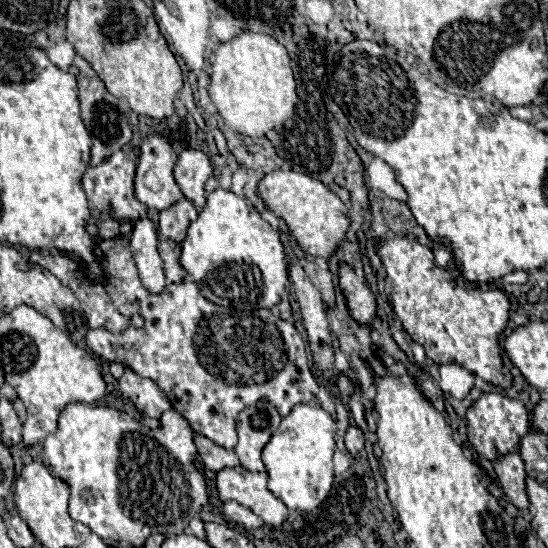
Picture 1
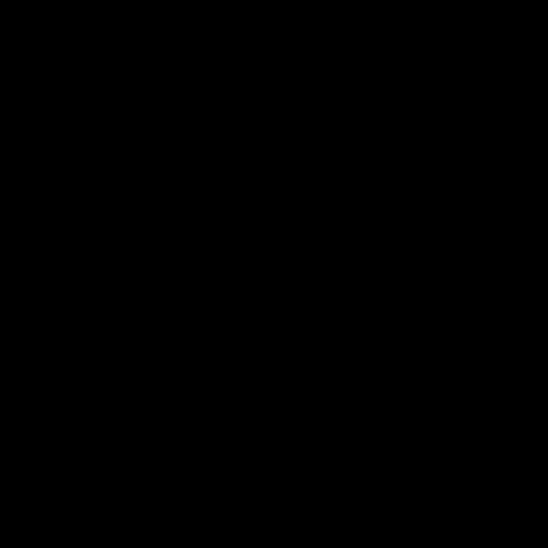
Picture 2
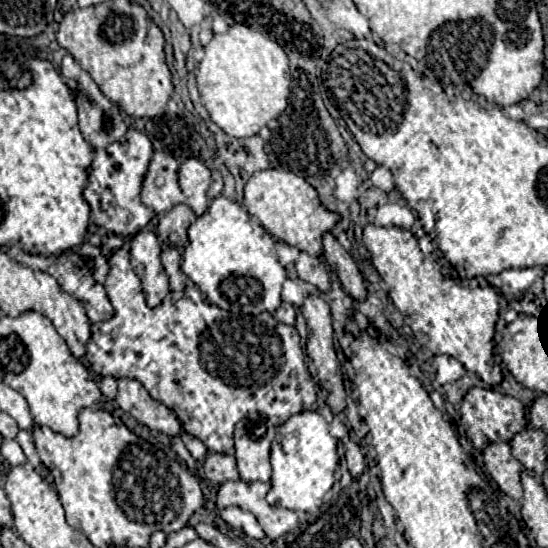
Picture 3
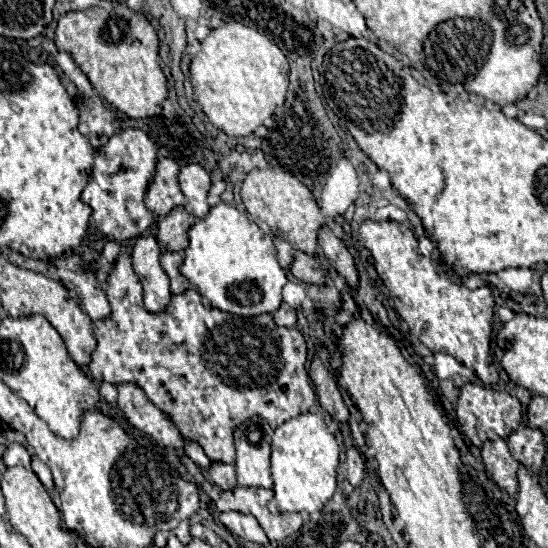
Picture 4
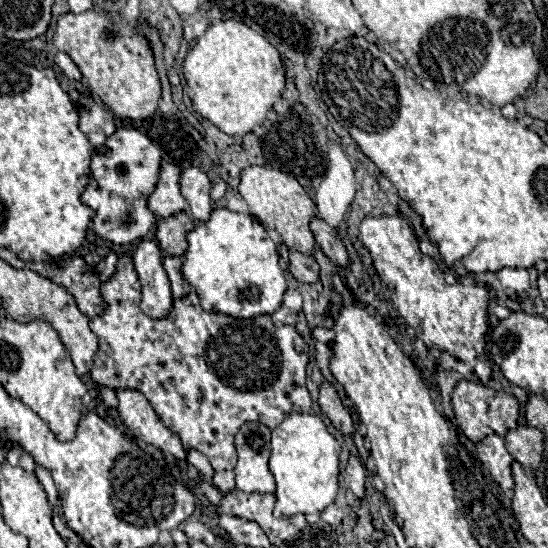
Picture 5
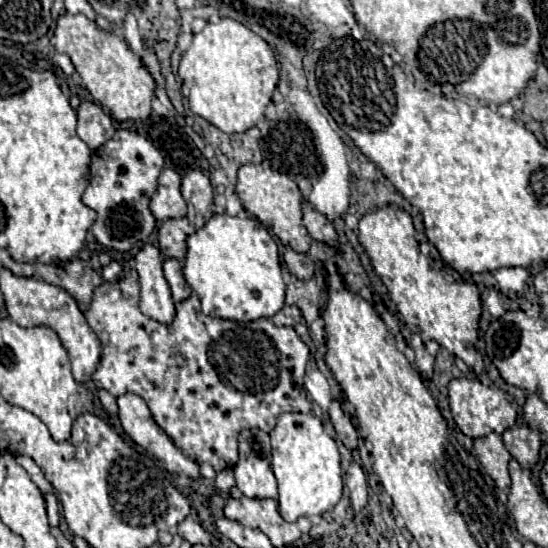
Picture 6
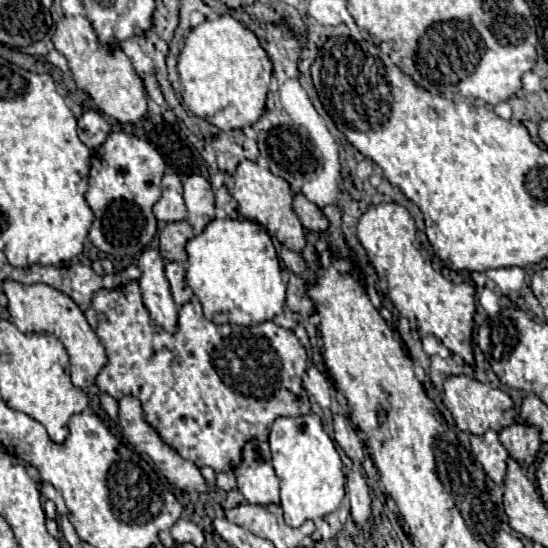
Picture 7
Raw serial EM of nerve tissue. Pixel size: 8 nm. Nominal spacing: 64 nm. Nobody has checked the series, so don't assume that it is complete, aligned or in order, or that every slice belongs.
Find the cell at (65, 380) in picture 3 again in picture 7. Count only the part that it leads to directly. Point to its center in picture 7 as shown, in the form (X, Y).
(34, 371)

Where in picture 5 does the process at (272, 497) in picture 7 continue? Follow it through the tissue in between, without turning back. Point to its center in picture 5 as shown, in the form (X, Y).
(253, 440)

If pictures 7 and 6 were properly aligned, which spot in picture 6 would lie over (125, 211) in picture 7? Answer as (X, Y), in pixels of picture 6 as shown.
(125, 211)

